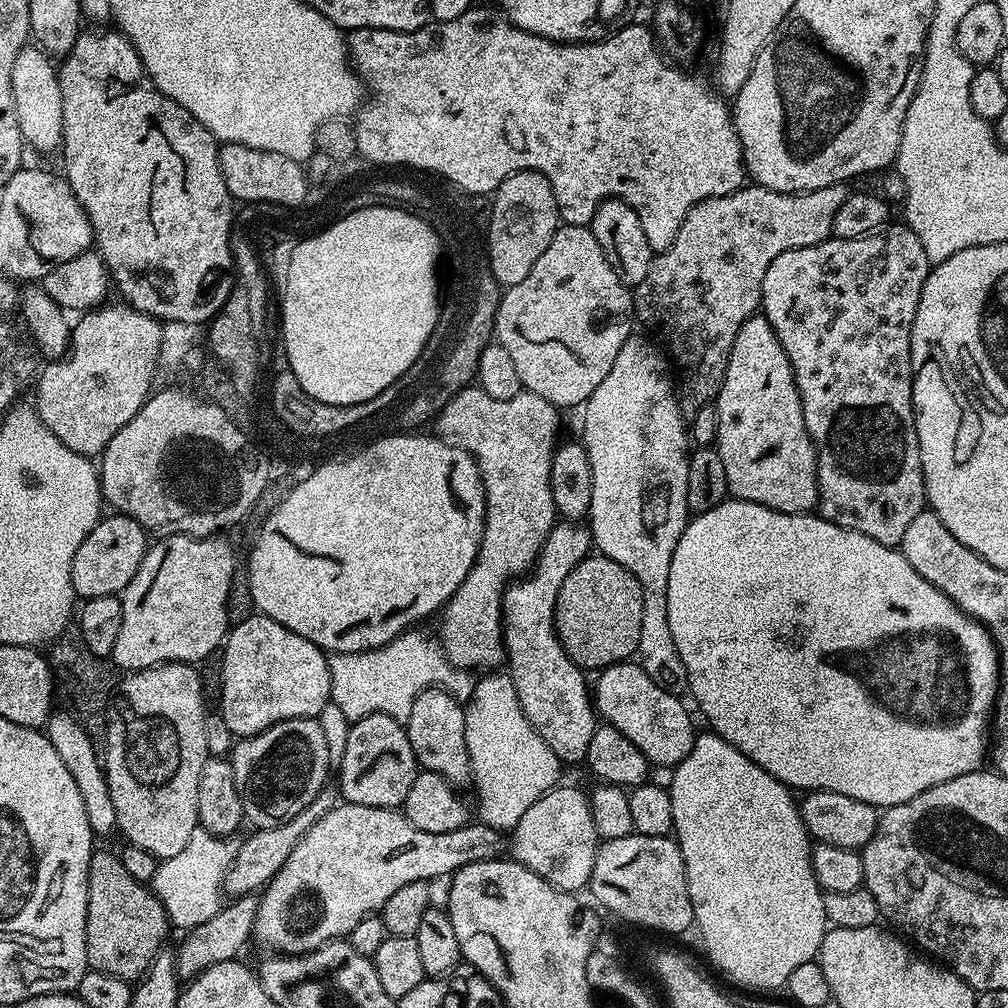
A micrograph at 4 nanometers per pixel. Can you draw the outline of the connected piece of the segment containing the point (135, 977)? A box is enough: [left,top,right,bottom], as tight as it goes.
[86,851,170,982]

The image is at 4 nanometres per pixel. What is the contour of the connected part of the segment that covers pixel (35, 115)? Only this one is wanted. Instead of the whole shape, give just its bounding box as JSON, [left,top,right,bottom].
[10,46,64,152]

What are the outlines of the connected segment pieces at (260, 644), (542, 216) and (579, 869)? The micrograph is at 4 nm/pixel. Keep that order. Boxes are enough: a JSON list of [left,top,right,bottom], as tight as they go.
[[218,614,331,738],[486,172,562,286],[510,787,598,894]]

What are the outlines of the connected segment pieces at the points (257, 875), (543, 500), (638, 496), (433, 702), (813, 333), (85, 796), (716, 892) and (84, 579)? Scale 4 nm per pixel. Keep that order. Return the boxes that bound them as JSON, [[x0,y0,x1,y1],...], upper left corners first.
[[223,786,338,898],[435,386,560,670],[582,334,690,697],[406,687,472,786],[762,226,930,546],[46,711,117,837],[670,734,830,994],[72,514,150,600]]

